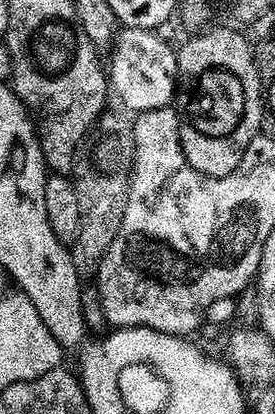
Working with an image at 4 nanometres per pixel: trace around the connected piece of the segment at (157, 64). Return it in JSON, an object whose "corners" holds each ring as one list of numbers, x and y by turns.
{"corners":[[123,27,115,35,113,46,110,48,111,60,106,60,105,63,110,94,114,98,116,95,131,113,172,106,177,95,175,53,176,48,154,30]]}

